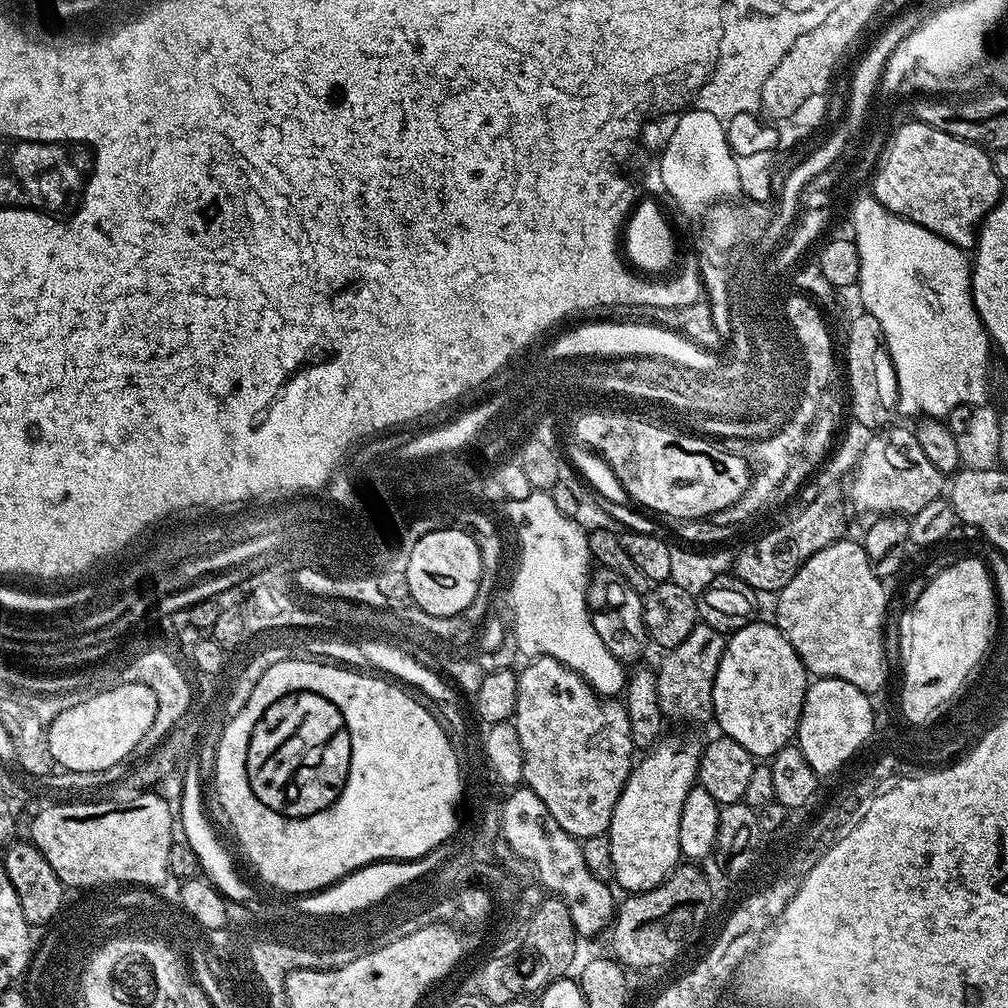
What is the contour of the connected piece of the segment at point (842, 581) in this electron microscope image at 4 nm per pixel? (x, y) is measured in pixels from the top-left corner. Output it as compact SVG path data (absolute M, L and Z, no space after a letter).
M859 539L835 540L830 546L818 550L788 580L788 585L780 589L776 600L776 617L774 623L794 646L800 661L813 677L829 676L842 682L850 682L850 686L858 686L858 690L875 694L888 680L890 665L884 649L884 620L887 618L887 606L890 592L884 589L885 581L877 576L870 566L870 558L866 558L866 550Z

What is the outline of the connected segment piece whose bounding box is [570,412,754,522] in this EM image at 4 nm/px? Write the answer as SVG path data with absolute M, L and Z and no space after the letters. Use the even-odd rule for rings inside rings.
M615 412L613 416L587 416L578 424L570 427L575 443L582 448L595 452L609 464L610 470L628 492L633 501L637 500L644 508L652 512L661 512L664 516L673 516L676 520L695 522L711 518L716 512L726 510L732 503L738 502L754 480L748 473L748 464L736 452L727 452L719 443L711 439L675 432L672 428L663 428L660 424L651 424L648 420L639 420L624 412Z

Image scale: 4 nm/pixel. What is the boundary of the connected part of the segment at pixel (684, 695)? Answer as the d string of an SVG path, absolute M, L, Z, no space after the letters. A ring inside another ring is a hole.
M698 622L686 642L667 649L663 653L664 661L656 672L658 686L658 706L662 708L665 721L677 720L680 726L696 726L713 719L714 678L718 674L718 662L722 662L725 633L714 630L710 625Z

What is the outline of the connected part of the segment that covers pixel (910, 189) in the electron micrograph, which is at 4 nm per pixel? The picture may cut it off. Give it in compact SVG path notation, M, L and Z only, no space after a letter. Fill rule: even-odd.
M911 123L904 124L896 133L891 133L890 143L882 156L884 165L875 169L870 184L871 195L882 206L886 206L886 210L946 238L946 242L965 250L975 249L980 225L988 217L988 211L1002 199L1002 181L994 170L991 155L976 144L954 138L954 134L942 134L942 130L934 130L934 126Z

